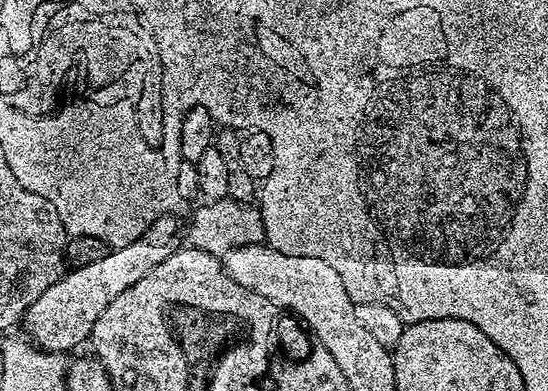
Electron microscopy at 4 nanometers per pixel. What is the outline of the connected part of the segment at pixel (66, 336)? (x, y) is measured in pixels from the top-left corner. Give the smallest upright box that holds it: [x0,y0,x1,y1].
[22,215,182,355]

